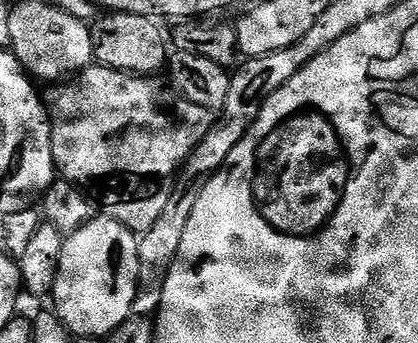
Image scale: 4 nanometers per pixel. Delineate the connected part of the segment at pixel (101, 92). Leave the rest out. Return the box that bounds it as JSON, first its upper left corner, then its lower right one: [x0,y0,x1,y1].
[48,63,216,235]

